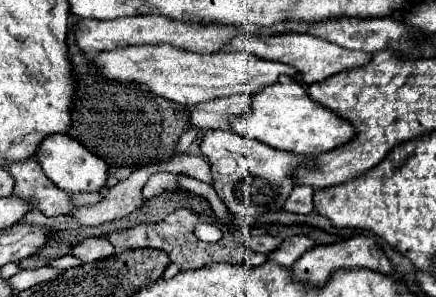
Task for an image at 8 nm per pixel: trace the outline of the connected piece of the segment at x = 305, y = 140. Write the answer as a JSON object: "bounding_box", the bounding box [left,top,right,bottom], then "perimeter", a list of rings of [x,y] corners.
{"bounding_box":[230,76,356,156],"perimeter":[[[280,76],[276,84],[256,94],[254,112],[244,118],[232,118],[230,130],[240,136],[268,144],[272,148],[304,156],[330,152],[338,146],[348,144],[356,136],[356,128],[348,120],[344,120],[342,116],[338,116],[322,104],[318,106],[318,102],[314,102],[306,94],[306,86],[290,76]]]}

